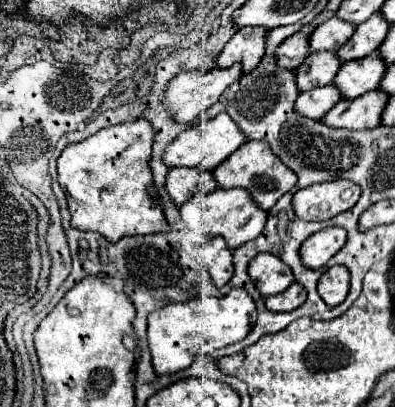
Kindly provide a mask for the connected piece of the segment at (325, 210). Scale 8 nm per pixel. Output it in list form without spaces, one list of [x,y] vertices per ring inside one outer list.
[[[339,179],[309,185],[295,191],[293,209],[305,221],[325,221],[351,209],[361,197],[361,187],[353,181]]]

